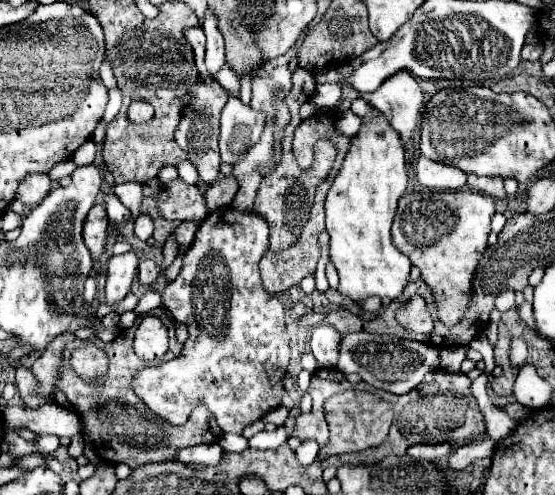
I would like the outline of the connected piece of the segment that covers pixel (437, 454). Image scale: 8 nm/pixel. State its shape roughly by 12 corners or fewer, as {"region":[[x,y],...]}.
{"region":[[449,443],[409,447],[417,461],[439,461],[451,453]]}

